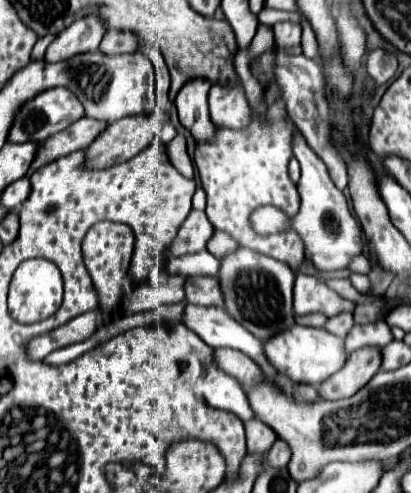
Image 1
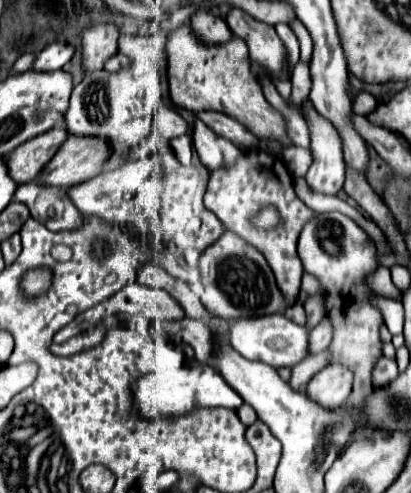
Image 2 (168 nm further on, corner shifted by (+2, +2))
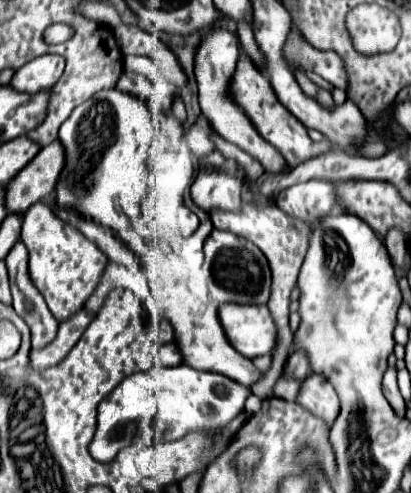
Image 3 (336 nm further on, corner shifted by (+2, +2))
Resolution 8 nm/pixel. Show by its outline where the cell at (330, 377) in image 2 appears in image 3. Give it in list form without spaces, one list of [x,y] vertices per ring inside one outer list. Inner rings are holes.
[[[315,373],[301,381],[297,403],[301,403],[301,407],[315,417],[323,419],[327,425],[331,425],[339,413],[339,397],[333,385]]]

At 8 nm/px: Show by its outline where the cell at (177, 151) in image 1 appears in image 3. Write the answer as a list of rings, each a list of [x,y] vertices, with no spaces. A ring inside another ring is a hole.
[[[199,115],[197,123],[191,127],[191,131],[185,137],[189,149],[195,153],[197,159],[203,157],[203,155],[207,155],[207,153],[211,153],[215,149],[213,141],[211,141],[211,135],[213,135],[213,129],[207,123],[207,117],[205,115]]]

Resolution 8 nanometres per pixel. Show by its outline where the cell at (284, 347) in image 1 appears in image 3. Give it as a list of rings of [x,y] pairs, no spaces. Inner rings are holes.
[[[219,305],[219,321],[227,341],[245,357],[271,355],[277,329],[265,305]]]

